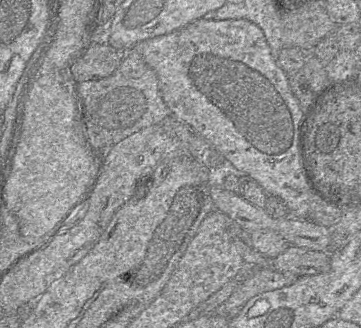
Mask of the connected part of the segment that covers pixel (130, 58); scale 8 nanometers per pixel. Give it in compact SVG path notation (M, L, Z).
M135 49L121 53L121 64L112 75L77 82L77 92L84 104L89 140L106 151L126 137L148 126L160 124L171 114L159 90L157 75L143 56Z

